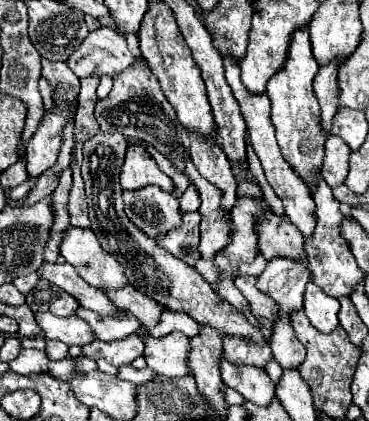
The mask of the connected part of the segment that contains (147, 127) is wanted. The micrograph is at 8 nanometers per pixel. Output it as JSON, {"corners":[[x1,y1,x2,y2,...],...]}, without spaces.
{"corners":[[138,58,132,66,128,66,128,70,116,74,110,94,104,100,98,100,94,116,100,122,102,132,120,132,130,140,142,140,146,144,154,144,154,148,166,154,180,172,184,170,186,130,178,122,172,104,166,100,160,82,156,80,150,66,142,58]]}

